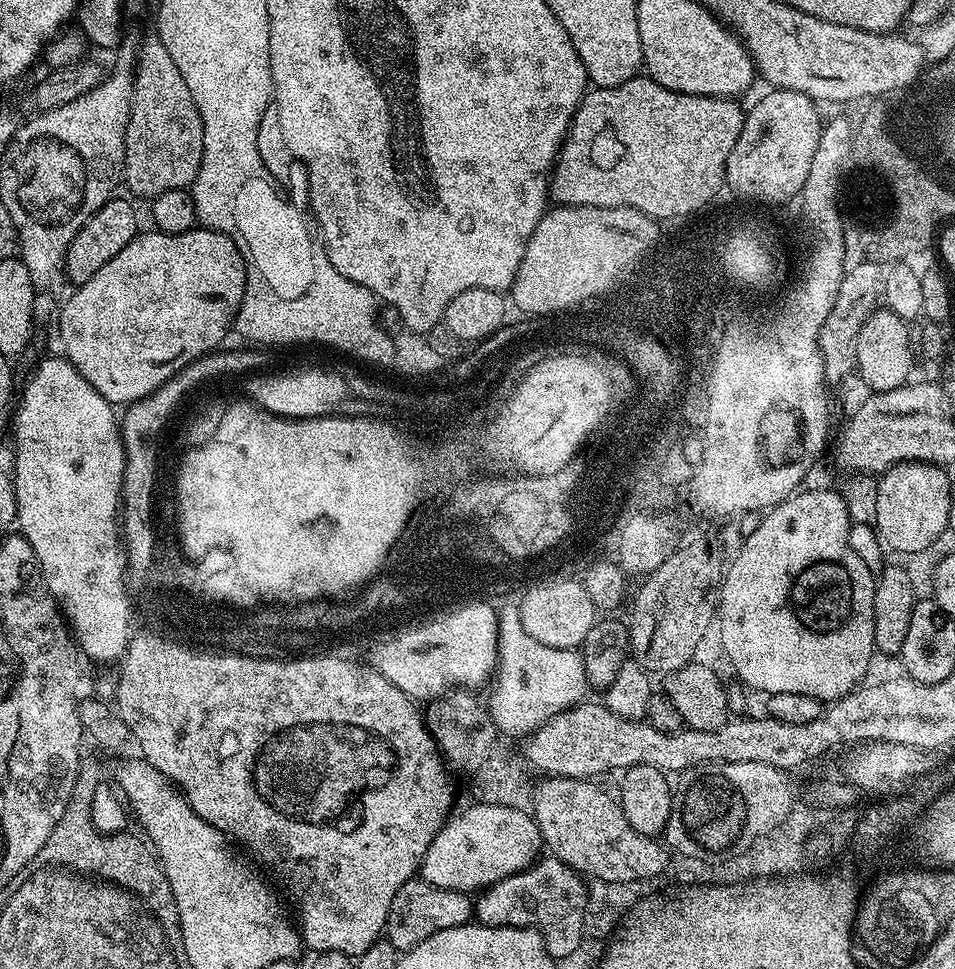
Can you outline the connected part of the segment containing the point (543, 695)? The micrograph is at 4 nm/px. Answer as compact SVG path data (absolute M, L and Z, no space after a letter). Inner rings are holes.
M506 614L504 618L503 640L499 646L500 654L496 661L494 679L490 684L492 693L489 694L488 700L486 696L488 717L492 719L497 733L504 735L505 732L508 736L527 738L537 732L543 724L565 712L567 708L575 708L587 697L584 695L589 695L583 655L575 648L551 648L542 646L541 643L533 643L520 631L520 624L517 624L514 614Z

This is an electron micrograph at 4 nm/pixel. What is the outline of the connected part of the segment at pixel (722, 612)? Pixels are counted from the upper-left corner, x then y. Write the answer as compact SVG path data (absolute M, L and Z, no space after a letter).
M812 488L809 492L805 490L797 491L795 494L783 500L782 503L777 504L775 508L767 513L768 516L748 537L743 537L742 543L737 547L735 556L731 557L730 563L727 565L726 571L722 577L722 583L718 589L718 628L720 624L720 644L724 647L724 652L728 655L728 660L732 663L732 668L737 672L739 683L747 686L749 689L754 688L757 693L768 692L778 694L806 694L810 698L818 698L822 702L831 702L833 700L840 700L850 692L855 692L860 680L868 672L868 667L872 664L872 656L876 652L876 643L874 642L874 590L876 589L877 577L874 575L873 569L866 566L866 562L862 562L862 558L858 558L858 554L854 554L854 550L850 547L850 534L848 533L850 521L847 512L847 502L845 497L840 492L831 492L828 488Z

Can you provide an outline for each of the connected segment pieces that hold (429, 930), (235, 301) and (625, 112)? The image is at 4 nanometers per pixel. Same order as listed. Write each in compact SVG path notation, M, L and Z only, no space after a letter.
M413 878L405 882L390 902L386 938L396 947L397 953L409 952L418 942L426 942L438 930L450 930L469 923L474 916L474 900L467 892L442 890L430 882Z
M203 226L182 234L141 231L90 282L79 285L76 293L59 305L63 355L112 405L137 404L187 364L223 345L220 343L227 338L228 328L230 332L233 327L245 286L244 259L229 236Z
M637 74L632 80L622 82L613 88L593 87L592 100L588 104L582 100L572 115L572 124L568 128L568 135L564 137L564 145L560 148L560 155L552 170L550 181L550 196L557 205L566 207L632 207L643 214L655 214L657 216L672 215L673 213L692 212L697 205L703 204L706 208L708 198L716 191L719 183L725 183L720 176L722 170L726 170L726 162L730 158L730 150L738 142L738 134L742 134L742 126L746 115L745 109L739 108L737 101L723 96L695 96L694 94L682 94L662 86L657 80L647 74Z

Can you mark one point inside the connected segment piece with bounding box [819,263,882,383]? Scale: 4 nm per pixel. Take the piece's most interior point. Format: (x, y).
(857, 297)

